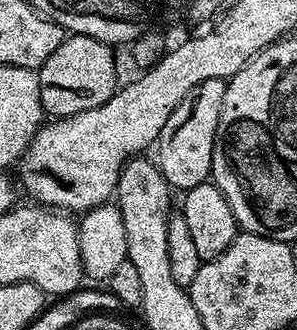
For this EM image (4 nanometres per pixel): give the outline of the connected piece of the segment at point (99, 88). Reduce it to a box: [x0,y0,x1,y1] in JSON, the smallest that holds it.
[36,35,120,118]

